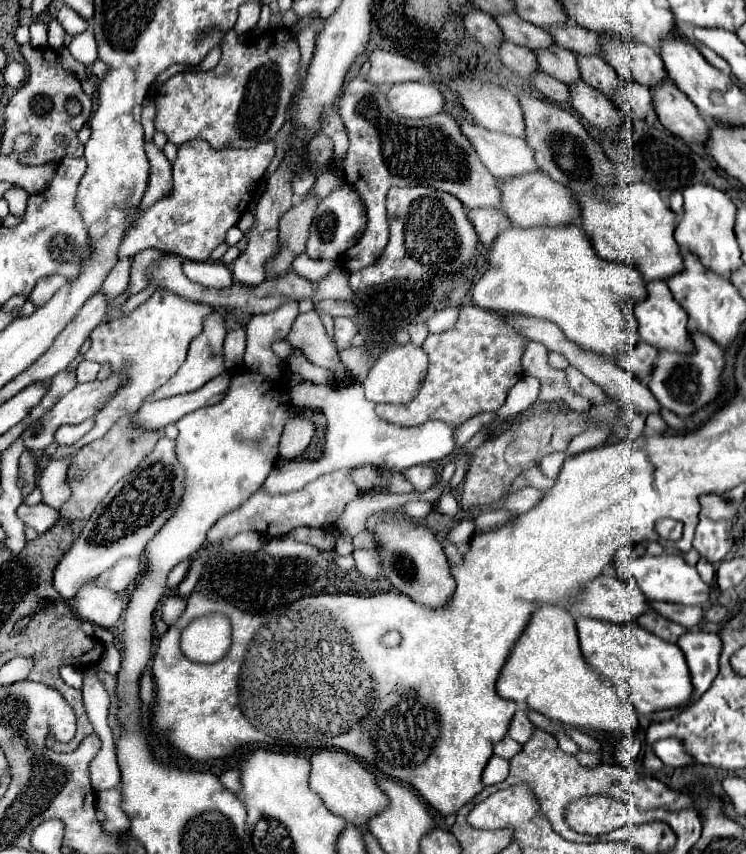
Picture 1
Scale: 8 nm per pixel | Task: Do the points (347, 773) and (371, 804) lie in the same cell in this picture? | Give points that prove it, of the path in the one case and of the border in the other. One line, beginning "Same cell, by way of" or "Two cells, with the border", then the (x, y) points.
Same cell, by way of (358, 789)

